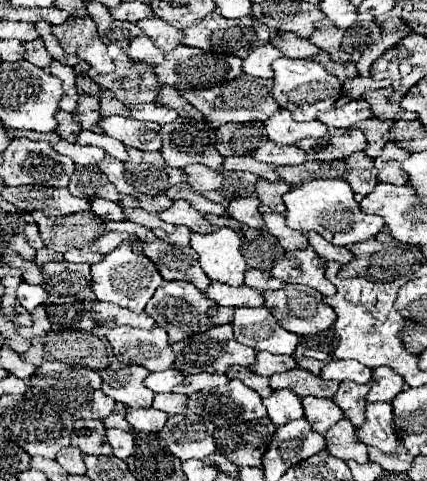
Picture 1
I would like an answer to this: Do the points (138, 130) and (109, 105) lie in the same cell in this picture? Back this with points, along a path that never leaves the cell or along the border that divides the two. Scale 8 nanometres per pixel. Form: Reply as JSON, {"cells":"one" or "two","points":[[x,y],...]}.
{"cells":"two","points":[[102,117],[108,117],[111,115],[118,114],[130,116]]}

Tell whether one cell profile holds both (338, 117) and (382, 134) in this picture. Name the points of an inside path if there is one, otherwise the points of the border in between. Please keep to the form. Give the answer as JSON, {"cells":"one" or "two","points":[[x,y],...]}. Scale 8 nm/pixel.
{"cells":"two","points":[[352,128],[353,125],[356,125],[357,123],[364,121],[365,119],[372,119],[374,116]]}

